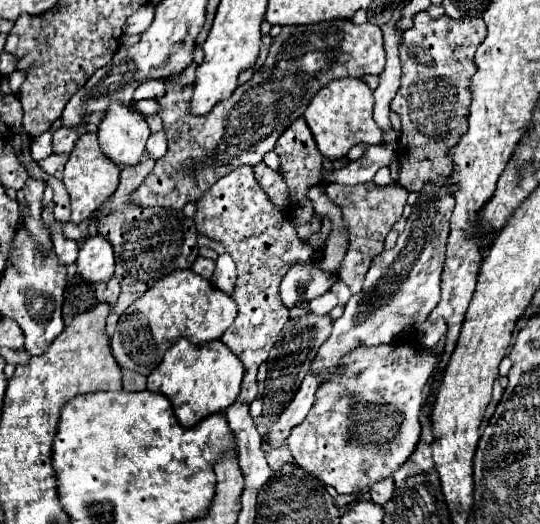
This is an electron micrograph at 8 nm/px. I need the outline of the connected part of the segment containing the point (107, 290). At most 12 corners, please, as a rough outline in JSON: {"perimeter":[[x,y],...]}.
{"perimeter":[[117,278],[97,286],[97,300],[113,306],[119,298]]}

